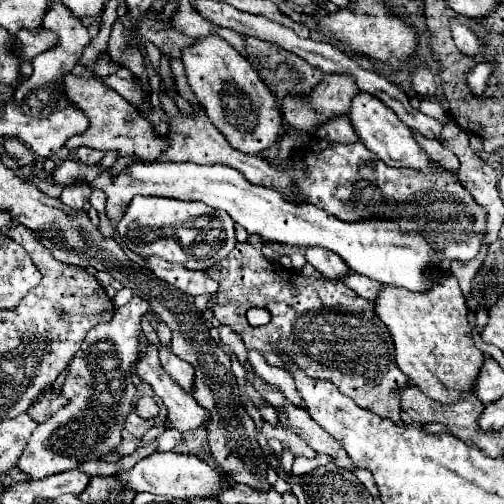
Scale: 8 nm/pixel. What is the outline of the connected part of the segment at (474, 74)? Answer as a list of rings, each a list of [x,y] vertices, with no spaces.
[[[478,62],[472,72],[468,74],[468,84],[470,84],[470,90],[472,94],[482,94],[484,88],[486,88],[486,80],[488,80],[488,74],[492,72],[492,66],[490,64],[484,64],[484,62]]]

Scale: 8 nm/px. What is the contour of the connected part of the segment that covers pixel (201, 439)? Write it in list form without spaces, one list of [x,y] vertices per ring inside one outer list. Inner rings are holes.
[[[198,428],[194,432],[186,432],[182,442],[174,448],[176,452],[184,452],[184,454],[194,454],[194,456],[200,456],[200,460],[208,462],[210,466],[212,464],[212,456],[210,456],[210,448],[208,448],[208,442],[206,442],[206,432],[204,428]]]

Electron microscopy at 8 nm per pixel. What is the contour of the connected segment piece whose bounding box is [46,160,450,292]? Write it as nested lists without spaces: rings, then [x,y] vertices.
[[[64,160],[52,170],[46,178],[50,184],[68,188],[76,182],[90,186],[92,190],[102,190],[108,196],[108,218],[118,222],[130,200],[136,194],[144,196],[166,196],[176,200],[202,200],[204,204],[228,212],[234,222],[244,226],[248,234],[260,234],[266,242],[282,242],[290,246],[320,246],[338,254],[352,272],[368,276],[382,284],[400,286],[406,290],[426,290],[432,282],[426,278],[426,268],[438,264],[448,268],[450,262],[442,260],[438,252],[432,250],[432,244],[420,240],[418,236],[400,236],[396,222],[392,218],[376,218],[364,222],[340,222],[338,218],[326,214],[324,210],[312,204],[298,204],[286,200],[274,188],[258,186],[240,176],[234,168],[214,164],[202,166],[194,162],[138,162],[126,166],[118,176],[110,174],[112,170],[100,168],[100,164],[86,166],[78,160]]]

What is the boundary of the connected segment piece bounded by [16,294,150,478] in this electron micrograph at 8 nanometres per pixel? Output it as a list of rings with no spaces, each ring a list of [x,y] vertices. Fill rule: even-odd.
[[[135,294],[130,304],[116,307],[115,310],[116,320],[112,318],[110,322],[92,328],[82,342],[80,350],[70,360],[68,376],[60,392],[62,396],[68,398],[68,404],[62,406],[56,414],[52,414],[46,422],[38,424],[36,430],[32,432],[30,442],[24,448],[16,464],[24,474],[32,478],[44,478],[50,474],[66,472],[70,468],[76,468],[76,464],[80,462],[104,458],[106,454],[112,452],[112,448],[116,448],[116,444],[122,442],[122,428],[124,428],[126,416],[134,408],[134,394],[136,394],[136,388],[132,384],[132,364],[136,356],[140,356],[138,348],[140,348],[140,334],[142,334],[141,320],[143,315],[150,310],[150,305]]]

